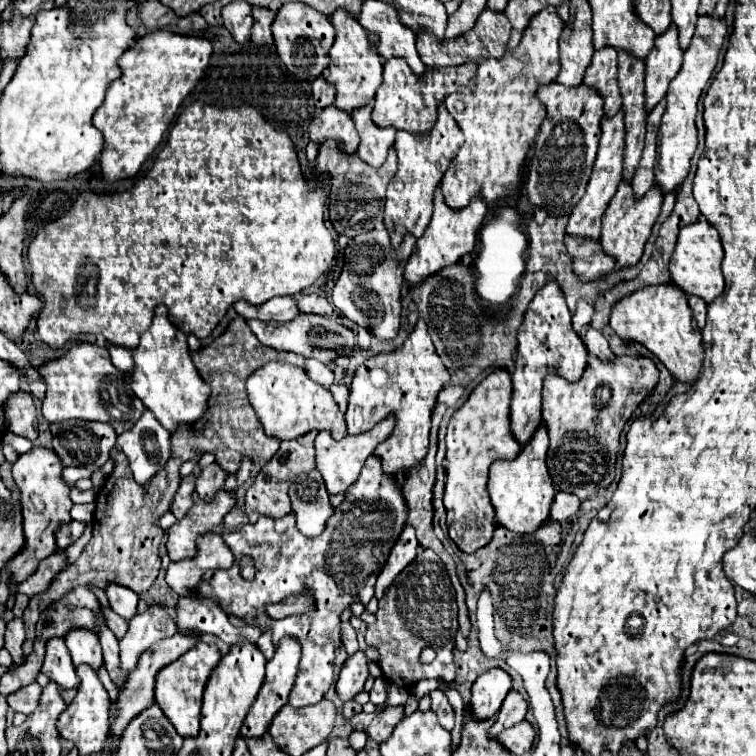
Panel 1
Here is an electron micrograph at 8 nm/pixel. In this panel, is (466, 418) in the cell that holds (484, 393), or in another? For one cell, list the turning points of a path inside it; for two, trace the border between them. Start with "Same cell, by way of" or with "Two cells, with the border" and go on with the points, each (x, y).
Same cell, by way of (480, 408)

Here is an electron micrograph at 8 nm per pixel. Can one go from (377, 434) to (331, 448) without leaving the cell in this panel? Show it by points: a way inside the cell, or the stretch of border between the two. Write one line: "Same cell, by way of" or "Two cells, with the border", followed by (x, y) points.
Same cell, by way of (354, 445)

